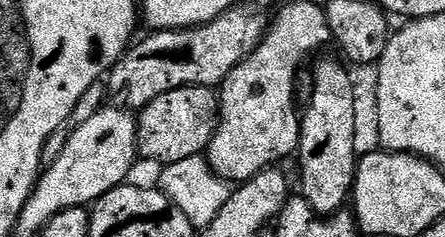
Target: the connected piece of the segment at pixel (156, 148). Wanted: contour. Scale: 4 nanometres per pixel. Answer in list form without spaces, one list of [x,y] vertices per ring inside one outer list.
[[[213,87],[177,88],[168,94],[160,94],[160,98],[148,102],[148,106],[137,113],[139,153],[155,160],[158,166],[201,156],[209,149],[219,115],[220,100]]]

